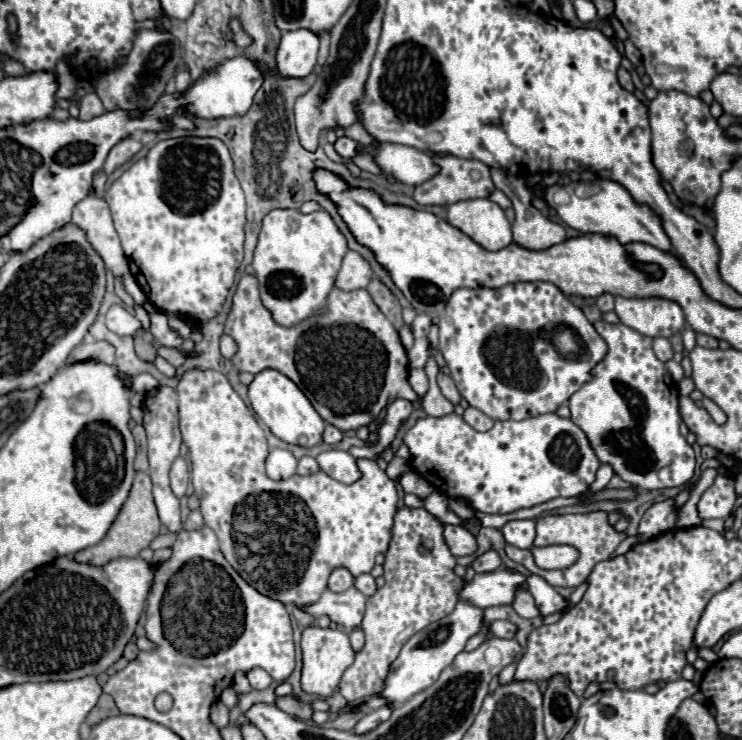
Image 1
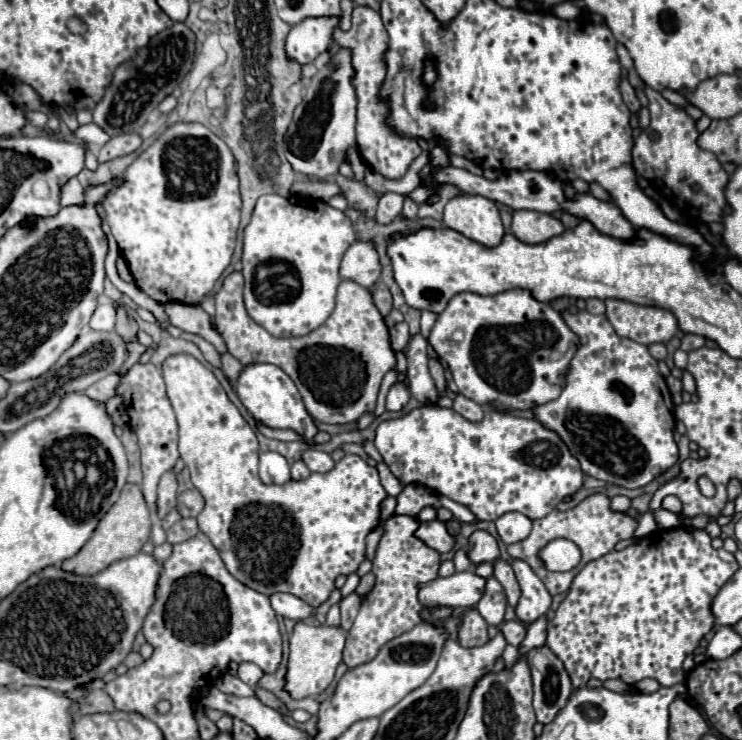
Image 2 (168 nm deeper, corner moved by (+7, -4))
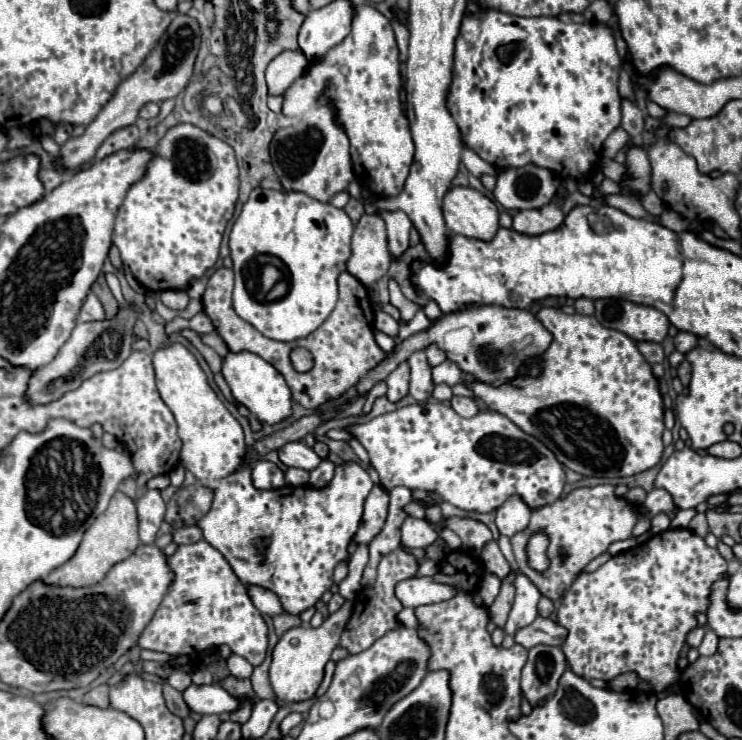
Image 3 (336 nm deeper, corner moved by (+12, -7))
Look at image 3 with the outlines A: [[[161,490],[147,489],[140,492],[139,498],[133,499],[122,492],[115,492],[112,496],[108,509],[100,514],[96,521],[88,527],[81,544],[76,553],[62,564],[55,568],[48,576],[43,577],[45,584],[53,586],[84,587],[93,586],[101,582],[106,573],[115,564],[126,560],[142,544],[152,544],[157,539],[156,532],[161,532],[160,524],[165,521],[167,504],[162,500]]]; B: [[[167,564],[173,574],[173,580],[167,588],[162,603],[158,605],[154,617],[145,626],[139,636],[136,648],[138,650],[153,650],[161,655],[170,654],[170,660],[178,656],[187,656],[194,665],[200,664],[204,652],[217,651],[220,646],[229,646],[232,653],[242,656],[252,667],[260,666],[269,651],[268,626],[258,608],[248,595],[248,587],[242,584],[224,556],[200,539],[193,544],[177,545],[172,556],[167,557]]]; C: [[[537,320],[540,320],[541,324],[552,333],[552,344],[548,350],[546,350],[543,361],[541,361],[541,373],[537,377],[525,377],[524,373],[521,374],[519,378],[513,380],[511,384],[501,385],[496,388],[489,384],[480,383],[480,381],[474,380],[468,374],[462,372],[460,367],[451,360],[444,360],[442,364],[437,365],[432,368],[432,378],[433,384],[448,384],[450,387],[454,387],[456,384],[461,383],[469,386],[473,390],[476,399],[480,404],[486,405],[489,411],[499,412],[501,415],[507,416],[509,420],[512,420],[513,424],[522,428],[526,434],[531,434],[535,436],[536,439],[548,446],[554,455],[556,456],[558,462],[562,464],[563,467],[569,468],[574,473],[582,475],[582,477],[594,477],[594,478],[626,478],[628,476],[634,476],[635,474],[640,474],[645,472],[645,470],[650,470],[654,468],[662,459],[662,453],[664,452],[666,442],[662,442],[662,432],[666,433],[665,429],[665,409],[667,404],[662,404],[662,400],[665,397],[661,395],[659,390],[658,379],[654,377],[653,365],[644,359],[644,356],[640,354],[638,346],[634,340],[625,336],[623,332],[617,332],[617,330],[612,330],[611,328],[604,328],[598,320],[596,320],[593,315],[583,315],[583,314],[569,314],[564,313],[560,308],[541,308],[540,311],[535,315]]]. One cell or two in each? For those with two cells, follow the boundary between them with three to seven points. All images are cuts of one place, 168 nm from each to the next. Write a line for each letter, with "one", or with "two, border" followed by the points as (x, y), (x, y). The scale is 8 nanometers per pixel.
A: two, border (135, 499), (138, 536), (141, 542)
B: one
C: one

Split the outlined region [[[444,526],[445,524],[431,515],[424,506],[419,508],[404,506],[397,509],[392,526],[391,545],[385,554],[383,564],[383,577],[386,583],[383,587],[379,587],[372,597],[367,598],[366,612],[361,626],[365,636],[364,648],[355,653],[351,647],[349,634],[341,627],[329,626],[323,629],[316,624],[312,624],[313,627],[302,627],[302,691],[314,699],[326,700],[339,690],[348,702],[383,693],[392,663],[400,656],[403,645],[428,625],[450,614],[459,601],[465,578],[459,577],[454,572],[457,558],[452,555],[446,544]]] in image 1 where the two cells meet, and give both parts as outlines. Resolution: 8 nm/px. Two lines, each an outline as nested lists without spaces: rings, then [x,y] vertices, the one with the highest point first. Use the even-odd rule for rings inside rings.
[[[404,506],[397,509],[392,526],[391,545],[385,554],[383,564],[383,577],[386,583],[383,587],[379,587],[372,597],[367,598],[366,612],[361,626],[365,636],[364,648],[355,653],[354,662],[344,671],[339,683],[339,692],[348,702],[382,694],[388,675],[391,673],[392,663],[400,656],[403,645],[428,625],[450,614],[459,601],[465,578],[459,577],[454,572],[457,558],[452,555],[446,544],[444,526],[445,524],[431,515],[424,506],[419,508]]]
[[[312,624],[313,627],[302,627],[301,648],[303,655],[301,688],[306,694],[314,699],[328,699],[339,690],[339,683],[344,671],[352,665],[355,660],[349,639],[349,634],[341,627],[322,627]]]

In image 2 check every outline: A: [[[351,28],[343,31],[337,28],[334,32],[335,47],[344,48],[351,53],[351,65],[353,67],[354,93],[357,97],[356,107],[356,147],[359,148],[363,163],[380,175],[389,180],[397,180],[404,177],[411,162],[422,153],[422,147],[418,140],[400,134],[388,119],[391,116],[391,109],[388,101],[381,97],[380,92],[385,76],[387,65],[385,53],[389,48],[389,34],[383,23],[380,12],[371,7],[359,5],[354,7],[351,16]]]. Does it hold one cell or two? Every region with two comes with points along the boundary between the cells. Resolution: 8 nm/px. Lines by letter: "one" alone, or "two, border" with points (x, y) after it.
A: one

